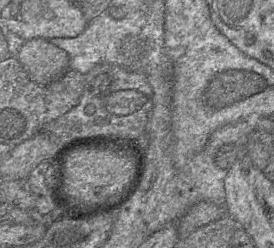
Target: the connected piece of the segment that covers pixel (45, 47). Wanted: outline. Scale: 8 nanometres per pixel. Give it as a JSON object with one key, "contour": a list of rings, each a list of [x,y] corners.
{"contour":[[[45,38],[25,41],[17,58],[29,78],[39,85],[52,83],[70,69],[68,53]]]}

